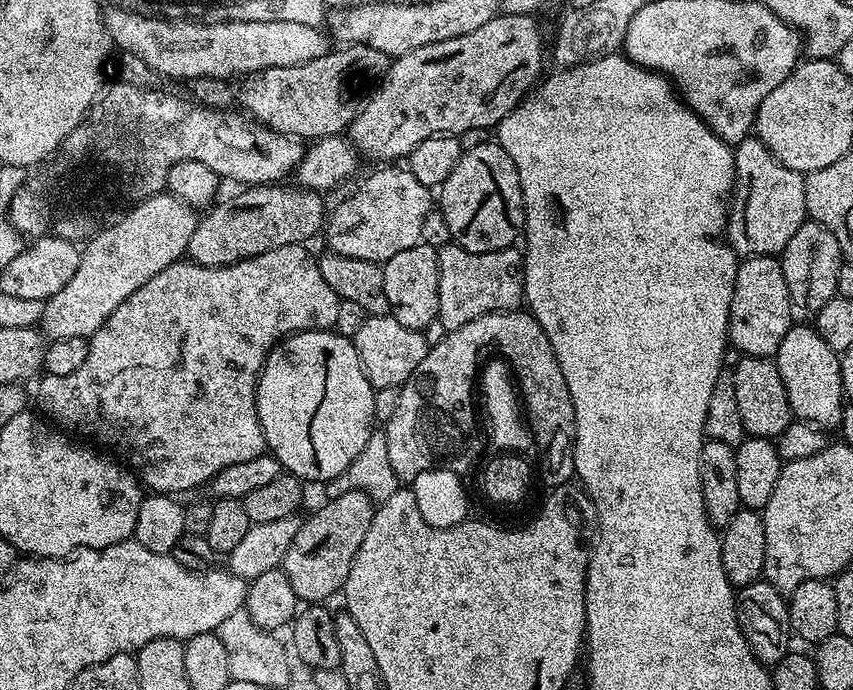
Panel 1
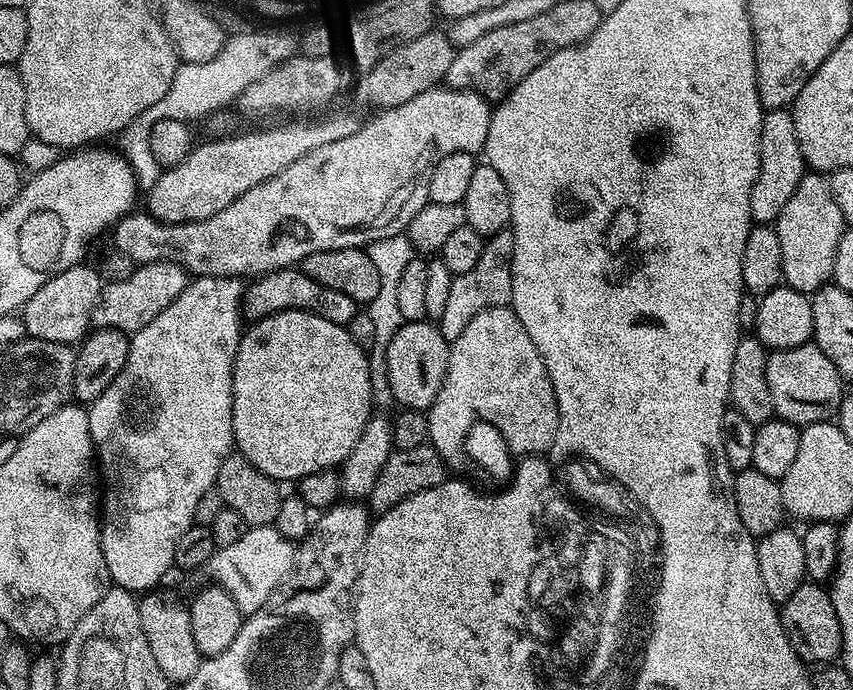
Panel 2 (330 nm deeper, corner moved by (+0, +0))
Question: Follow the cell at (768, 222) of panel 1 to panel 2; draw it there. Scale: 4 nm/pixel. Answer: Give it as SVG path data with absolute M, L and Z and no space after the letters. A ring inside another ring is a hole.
M773 108L765 111L760 139L760 169L758 178L750 190L750 214L760 226L771 225L782 214L782 206L790 202L798 182L806 175L804 155L798 146L798 130L794 130L794 118L791 111Z

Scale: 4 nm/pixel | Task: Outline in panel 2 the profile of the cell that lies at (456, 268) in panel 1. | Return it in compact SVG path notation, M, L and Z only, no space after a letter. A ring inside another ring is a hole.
M510 230L495 232L493 236L487 237L484 241L484 249L478 263L461 276L452 277L452 285L450 286L450 294L447 295L446 310L443 311L439 318L438 327L440 333L444 335L444 339L451 342L458 338L458 334L462 334L462 330L466 330L466 326L470 326L470 321L478 318L478 314L482 314L482 310L490 310L491 308L506 308L512 303L512 259L514 258L514 234Z

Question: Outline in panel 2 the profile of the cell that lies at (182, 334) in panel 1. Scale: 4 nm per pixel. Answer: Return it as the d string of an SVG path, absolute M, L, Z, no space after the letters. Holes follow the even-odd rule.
M299 267L283 268L277 272L266 272L263 276L257 276L244 289L244 303L242 312L249 321L261 320L263 316L269 316L275 312L309 312L318 314L318 318L326 318L326 322L347 325L350 318L358 310L354 298L333 290L330 286L322 286L322 282L314 282L314 278L306 278L306 274Z

